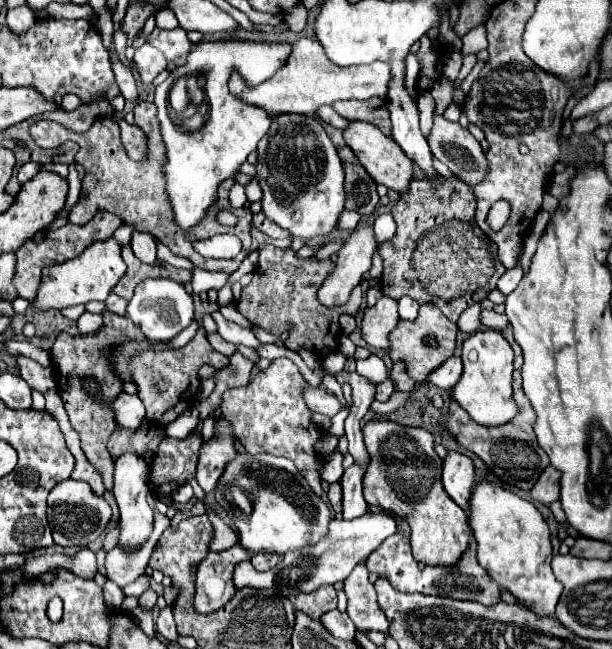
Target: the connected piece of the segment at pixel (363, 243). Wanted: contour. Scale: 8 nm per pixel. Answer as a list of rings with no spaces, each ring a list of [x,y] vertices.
[[[372,224],[358,226],[350,234],[350,238],[344,242],[344,246],[338,252],[338,260],[332,276],[324,280],[318,292],[320,302],[324,302],[324,306],[336,306],[348,302],[352,288],[360,284],[362,276],[370,270],[376,248],[378,246]]]

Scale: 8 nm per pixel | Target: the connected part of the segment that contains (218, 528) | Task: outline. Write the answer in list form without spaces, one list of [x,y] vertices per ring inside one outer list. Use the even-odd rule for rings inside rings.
[[[208,508],[208,518],[214,526],[214,540],[212,540],[212,552],[218,552],[218,550],[224,550],[224,548],[230,548],[232,544],[238,542],[238,534],[214,512]]]

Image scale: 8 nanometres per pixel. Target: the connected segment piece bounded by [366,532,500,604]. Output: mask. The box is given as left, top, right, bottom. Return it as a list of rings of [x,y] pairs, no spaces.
[[[396,532],[388,538],[388,544],[382,544],[372,556],[366,560],[368,572],[378,574],[380,578],[386,578],[394,590],[398,592],[418,592],[428,596],[444,596],[454,600],[476,600],[480,604],[496,604],[500,602],[500,588],[498,584],[480,568],[476,560],[476,542],[470,540],[466,552],[460,556],[460,562],[454,566],[424,566],[420,568],[418,562],[412,558],[410,542]]]

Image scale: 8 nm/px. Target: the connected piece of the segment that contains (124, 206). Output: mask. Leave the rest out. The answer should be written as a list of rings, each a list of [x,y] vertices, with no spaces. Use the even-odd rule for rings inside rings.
[[[138,102],[136,108],[134,108],[134,124],[140,126],[146,132],[146,136],[148,136],[148,150],[150,152],[148,152],[148,160],[144,160],[144,162],[134,162],[134,160],[128,158],[128,154],[126,154],[126,150],[122,146],[122,140],[120,140],[120,128],[110,118],[98,118],[96,124],[92,124],[92,128],[88,132],[84,132],[84,136],[80,136],[76,132],[70,132],[64,126],[56,124],[56,122],[50,122],[50,120],[38,120],[38,122],[34,122],[30,126],[30,136],[32,136],[32,140],[40,148],[56,148],[56,144],[62,144],[66,140],[74,140],[80,146],[76,162],[84,164],[84,168],[86,168],[86,176],[82,180],[82,188],[86,190],[86,196],[80,200],[80,204],[76,204],[72,208],[68,220],[72,224],[86,224],[98,212],[106,210],[110,214],[116,214],[122,222],[136,226],[136,230],[152,232],[174,254],[190,258],[194,262],[194,266],[198,266],[202,270],[226,272],[226,274],[232,274],[234,270],[238,270],[240,262],[254,250],[252,212],[248,208],[238,208],[238,210],[232,208],[230,202],[228,202],[228,192],[224,192],[224,202],[216,204],[216,212],[220,208],[230,210],[238,218],[236,226],[220,226],[214,220],[214,214],[206,214],[206,218],[202,218],[194,228],[190,228],[190,230],[178,228],[178,224],[174,220],[172,204],[170,204],[170,200],[166,196],[168,194],[166,192],[166,178],[164,178],[164,172],[162,172],[162,164],[166,162],[166,152],[164,152],[166,146],[164,146],[164,140],[162,140],[162,134],[160,134],[160,122],[158,122],[158,116],[156,116],[156,106],[152,102]],[[118,168],[124,168],[120,184],[118,184]],[[222,232],[232,232],[232,234],[242,238],[244,248],[242,248],[242,252],[236,258],[230,258],[230,260],[204,258],[204,256],[200,256],[198,252],[192,250],[192,244],[196,240],[212,238],[212,236],[222,234]]]

